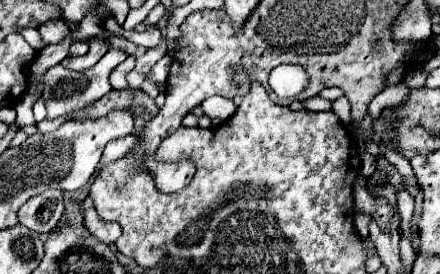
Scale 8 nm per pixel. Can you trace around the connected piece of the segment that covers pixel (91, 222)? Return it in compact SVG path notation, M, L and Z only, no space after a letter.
M86 195L86 199L82 201L82 213L84 213L84 225L86 229L100 241L104 241L106 245L112 245L120 235L122 235L122 227L118 223L108 223L102 221L94 209L94 201L90 195Z

